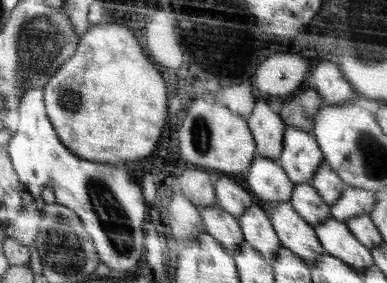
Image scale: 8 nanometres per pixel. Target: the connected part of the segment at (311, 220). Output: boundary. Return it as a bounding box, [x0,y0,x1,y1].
[290,183,332,227]

